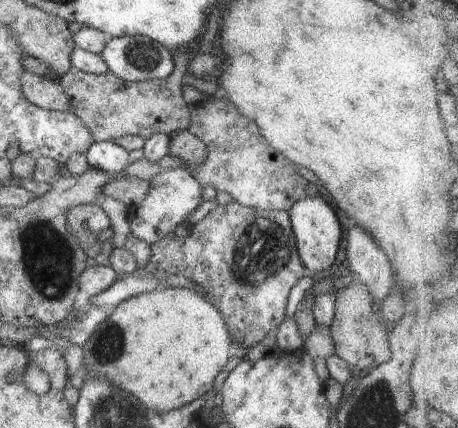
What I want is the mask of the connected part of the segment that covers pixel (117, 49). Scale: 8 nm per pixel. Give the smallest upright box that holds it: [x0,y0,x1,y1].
[101,35,176,81]

